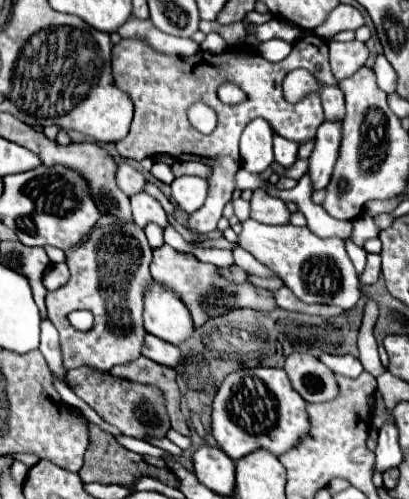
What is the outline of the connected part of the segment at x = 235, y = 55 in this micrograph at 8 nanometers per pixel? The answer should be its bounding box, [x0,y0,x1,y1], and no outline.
[112,33,338,237]

